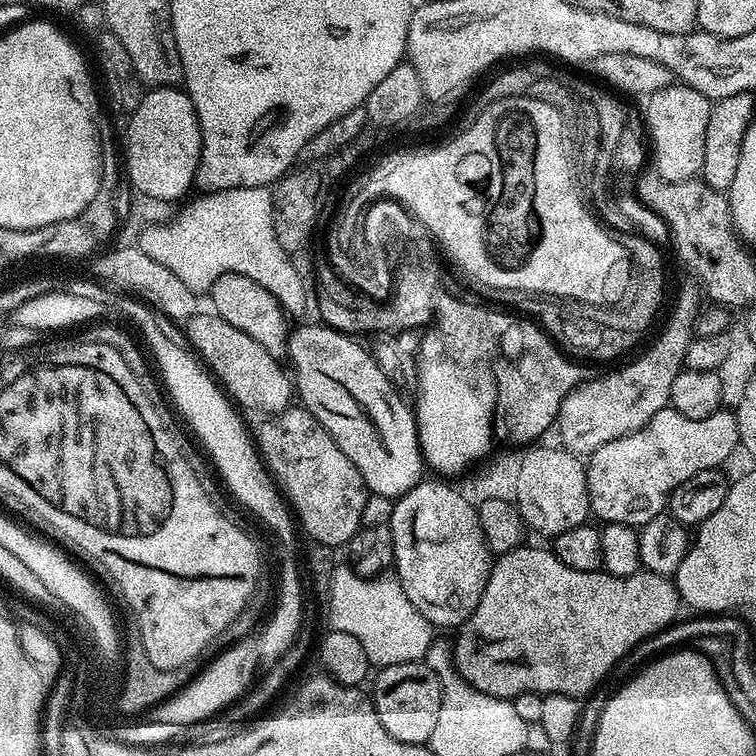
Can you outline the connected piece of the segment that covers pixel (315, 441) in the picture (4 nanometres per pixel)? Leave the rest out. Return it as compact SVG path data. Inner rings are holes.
M289 406L286 411L265 420L268 421L261 426L260 433L255 433L254 440L264 464L290 505L299 527L301 529L304 527L313 536L311 539L315 543L329 546L344 543L347 545L362 527L360 522L362 510L370 495L364 486L362 474L354 466L354 462L350 462L350 458L342 454L338 442L334 442L334 438L322 427L318 418L314 418L314 414L308 412L307 408Z

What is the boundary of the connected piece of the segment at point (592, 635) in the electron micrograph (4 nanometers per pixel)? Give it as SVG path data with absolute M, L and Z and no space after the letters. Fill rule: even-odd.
M521 546L510 550L506 554L496 556L490 578L486 582L486 590L470 618L461 624L455 633L456 644L452 648L452 663L456 666L456 673L462 677L474 690L482 690L482 694L490 694L499 700L515 700L516 697L527 692L539 692L541 696L550 694L566 694L584 698L587 692L592 692L608 676L608 671L615 666L619 660L623 661L632 649L636 648L642 641L650 639L651 636L658 635L660 631L668 627L679 617L682 601L680 593L676 591L675 583L669 577L659 576L656 573L641 570L629 576L611 576L609 572L603 570L598 572L587 572L586 570L570 570L570 566L565 566L563 562L558 562L558 558L547 547L528 548Z

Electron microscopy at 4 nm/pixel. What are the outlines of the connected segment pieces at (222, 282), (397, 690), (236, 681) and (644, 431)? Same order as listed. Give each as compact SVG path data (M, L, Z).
M233 272L222 274L222 278L218 278L210 289L211 296L213 304L211 307L216 315L230 322L230 326L238 326L242 334L250 334L250 338L254 338L254 342L258 342L258 346L262 346L271 356L280 358L287 353L290 335L289 317L281 308L278 298L274 298L270 290L258 286L254 278L246 278L246 274Z
M417 662L381 667L375 676L376 685L370 691L370 699L386 734L398 738L398 742L427 745L434 726L438 726L440 705L440 679L434 670L427 663Z
M234 646L224 649L201 671L199 676L194 677L186 687L175 692L170 698L170 706L167 707L164 715L180 726L186 726L186 724L196 726L204 722L200 720L214 715L215 712L223 713L249 691L256 668L258 669L258 657L254 648Z
M670 406L658 410L658 414L654 414L654 418L650 418L650 422L646 422L646 426L642 426L637 432L626 434L614 442L606 442L587 457L591 515L595 518L597 516L600 522L609 524L642 526L667 509L672 492L682 486L686 478L694 478L694 474L702 474L702 470L724 466L731 458L732 451L740 447L740 430L735 411L721 410L710 414L710 418L695 420L686 418L686 414L678 414L678 410Z

